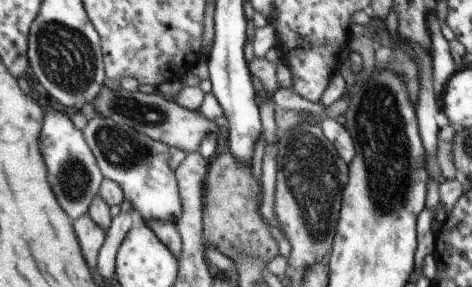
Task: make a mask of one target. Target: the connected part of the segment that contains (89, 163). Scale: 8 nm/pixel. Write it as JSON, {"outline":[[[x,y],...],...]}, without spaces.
{"outline":[[[49,106],[46,125],[42,127],[42,153],[46,153],[46,165],[50,165],[50,185],[54,185],[58,201],[62,201],[62,209],[66,209],[66,213],[70,213],[74,220],[89,215],[89,209],[103,184],[102,171],[98,169],[96,157],[88,147],[82,130],[73,125],[66,113]]]}

